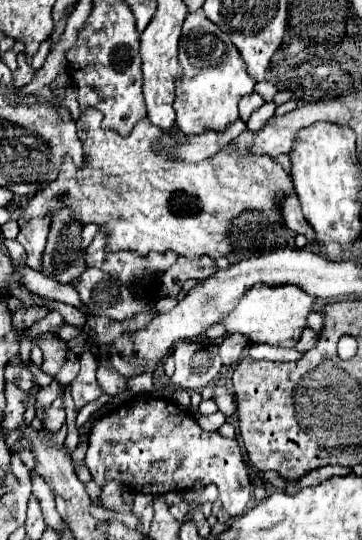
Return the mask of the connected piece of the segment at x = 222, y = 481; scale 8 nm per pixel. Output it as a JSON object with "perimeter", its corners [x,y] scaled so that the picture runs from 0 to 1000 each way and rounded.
{"perimeter":[[[431,733],[381,737],[271,774],[249,804],[238,863],[276,900],[320,889],[420,919],[508,911],[547,893],[552,900],[597,896],[613,937],[641,959],[680,944],[696,911],[657,815],[630,815],[602,800],[564,800],[514,759]]]}

